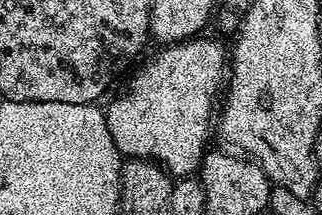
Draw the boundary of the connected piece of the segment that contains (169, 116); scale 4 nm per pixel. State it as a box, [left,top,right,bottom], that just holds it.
[104,38,227,177]

